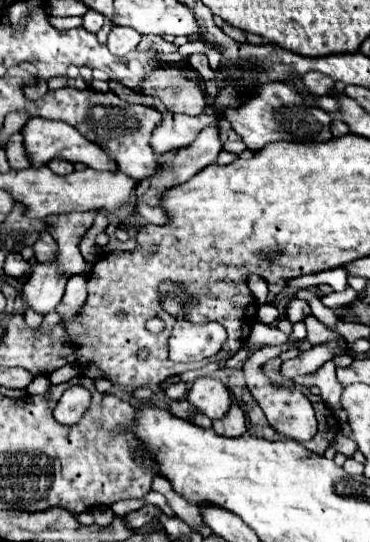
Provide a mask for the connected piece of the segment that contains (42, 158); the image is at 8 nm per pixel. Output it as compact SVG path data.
M31 117L23 125L21 135L23 135L23 147L27 151L27 157L29 157L29 163L33 169L45 167L53 157L61 157L69 163L83 163L83 165L93 167L97 171L105 171L105 169L115 171L117 169L117 165L111 159L105 159L105 151L101 151L101 147L97 147L95 143L89 143L89 139L85 139L75 127L71 127L63 121L49 121L43 117Z

